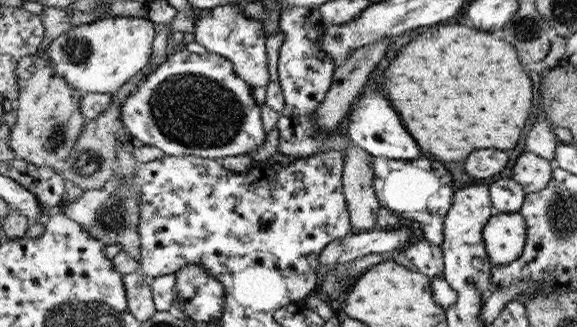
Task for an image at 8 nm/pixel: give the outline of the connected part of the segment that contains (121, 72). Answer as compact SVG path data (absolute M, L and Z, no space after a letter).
M105 16L92 23L71 27L64 35L47 41L44 52L70 86L83 93L110 92L114 95L129 78L149 64L155 37L155 26L147 17Z

